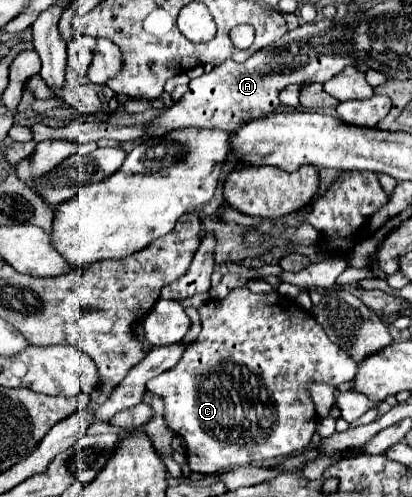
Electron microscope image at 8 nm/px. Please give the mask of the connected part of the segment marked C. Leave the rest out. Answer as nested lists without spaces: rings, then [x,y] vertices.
[[[238,287],[226,299],[210,299],[208,303],[204,303],[198,309],[198,313],[200,313],[200,321],[202,321],[200,335],[186,347],[186,351],[184,351],[184,355],[182,355],[182,359],[178,361],[176,367],[172,367],[172,369],[164,371],[162,375],[150,379],[148,385],[146,385],[148,391],[152,391],[152,393],[156,393],[164,399],[164,403],[166,403],[166,409],[164,409],[166,423],[172,427],[172,431],[176,435],[186,439],[186,459],[188,459],[190,469],[196,471],[196,473],[208,475],[208,473],[218,473],[218,471],[230,469],[232,465],[254,465],[254,463],[282,459],[286,455],[302,453],[308,447],[308,443],[310,443],[310,439],[316,431],[316,409],[314,409],[314,403],[312,403],[310,393],[308,393],[308,383],[312,383],[312,381],[330,383],[330,385],[346,383],[356,375],[356,369],[358,369],[356,361],[348,353],[340,351],[340,347],[336,347],[336,343],[332,343],[328,339],[328,335],[324,333],[320,323],[316,323],[316,319],[306,309],[302,309],[294,299],[286,299],[278,291],[252,293],[246,287]]]

